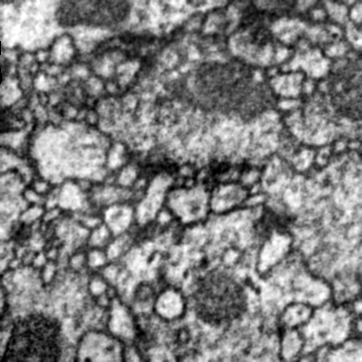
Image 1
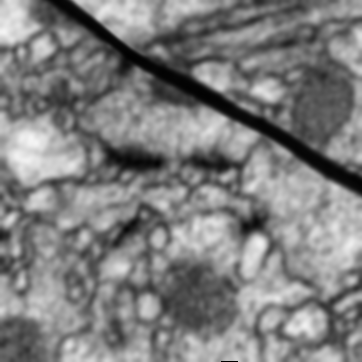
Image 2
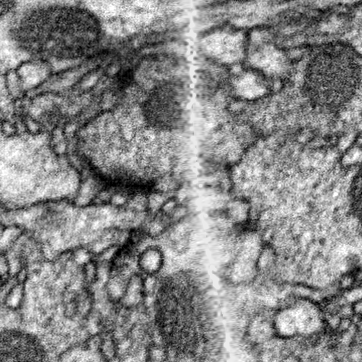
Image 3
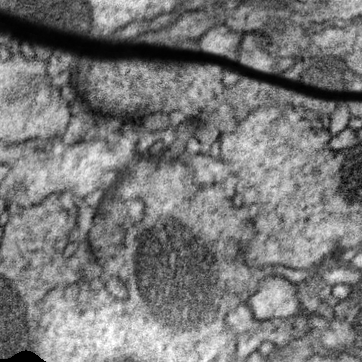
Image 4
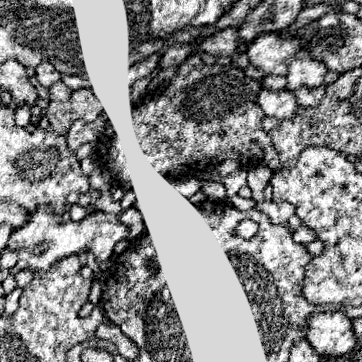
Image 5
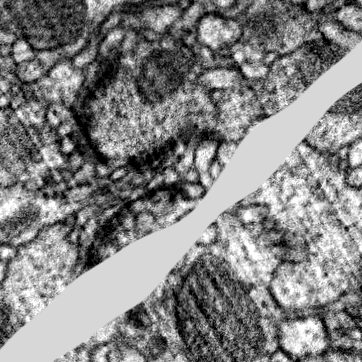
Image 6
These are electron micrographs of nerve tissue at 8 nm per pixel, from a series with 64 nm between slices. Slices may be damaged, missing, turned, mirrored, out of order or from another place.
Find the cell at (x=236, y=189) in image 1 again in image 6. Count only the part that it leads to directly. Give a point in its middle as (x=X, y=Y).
(x=257, y=214)

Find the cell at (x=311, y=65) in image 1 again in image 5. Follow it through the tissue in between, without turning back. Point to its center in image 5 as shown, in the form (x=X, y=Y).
(x=301, y=73)

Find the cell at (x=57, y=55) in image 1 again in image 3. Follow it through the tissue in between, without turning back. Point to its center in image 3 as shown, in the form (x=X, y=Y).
(x=32, y=74)

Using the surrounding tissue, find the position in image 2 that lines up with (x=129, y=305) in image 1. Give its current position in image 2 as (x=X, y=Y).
(x=107, y=309)

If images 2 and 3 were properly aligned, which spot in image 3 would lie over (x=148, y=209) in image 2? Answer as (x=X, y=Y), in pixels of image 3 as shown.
(x=140, y=232)

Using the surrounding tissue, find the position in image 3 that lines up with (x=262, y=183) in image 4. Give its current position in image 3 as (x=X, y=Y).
(x=275, y=206)

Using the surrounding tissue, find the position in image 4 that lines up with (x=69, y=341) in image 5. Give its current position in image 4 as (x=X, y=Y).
(x=53, y=279)

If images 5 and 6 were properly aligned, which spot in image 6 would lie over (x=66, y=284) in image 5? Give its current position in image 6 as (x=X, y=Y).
(x=52, y=251)

